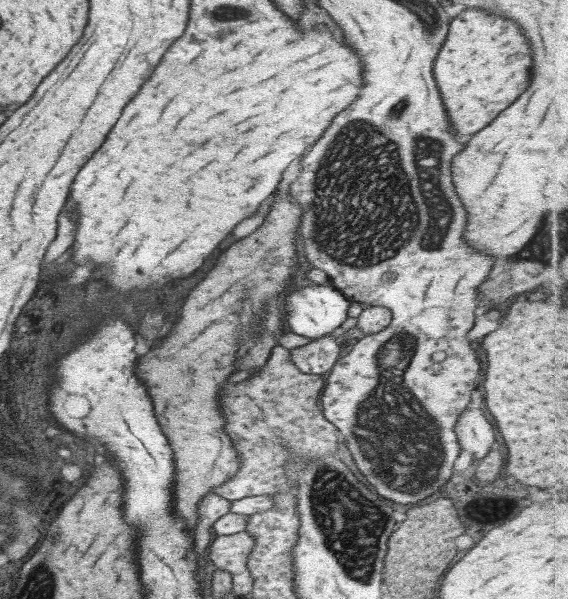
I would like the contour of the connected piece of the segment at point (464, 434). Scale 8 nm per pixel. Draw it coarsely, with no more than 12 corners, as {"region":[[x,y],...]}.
{"region":[[464,410],[454,432],[475,462],[494,442],[482,410]]}

